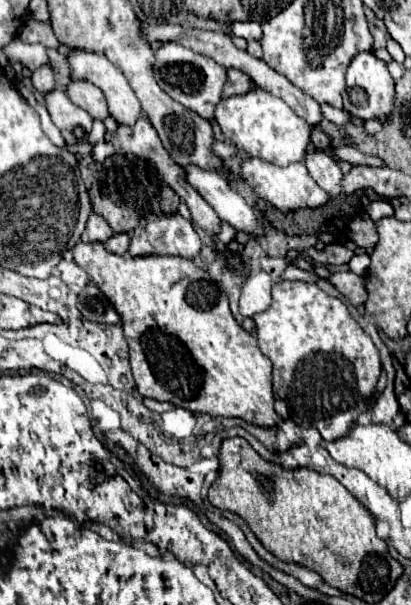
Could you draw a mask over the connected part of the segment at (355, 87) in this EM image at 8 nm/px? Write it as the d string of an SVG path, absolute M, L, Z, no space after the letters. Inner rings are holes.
M372 51L368 53L360 53L356 55L356 59L352 59L348 71L346 71L346 89L350 95L352 105L344 105L344 109L358 119L378 119L382 123L388 123L392 111L394 111L394 79L386 67L386 63L382 59L378 59Z

